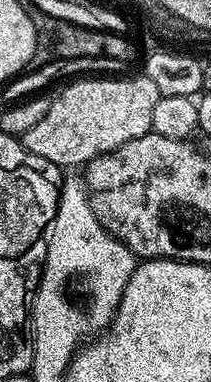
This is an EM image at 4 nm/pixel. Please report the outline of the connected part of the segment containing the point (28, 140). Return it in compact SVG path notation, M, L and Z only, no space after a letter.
M137 75L137 79L80 79L77 83L70 84L60 96L52 99L50 109L46 109L46 117L42 117L42 121L38 121L34 129L22 136L24 148L30 153L38 153L38 157L46 157L46 161L54 161L54 165L61 169L80 166L83 168L100 155L108 155L122 145L149 134L154 105L161 95L148 75Z

